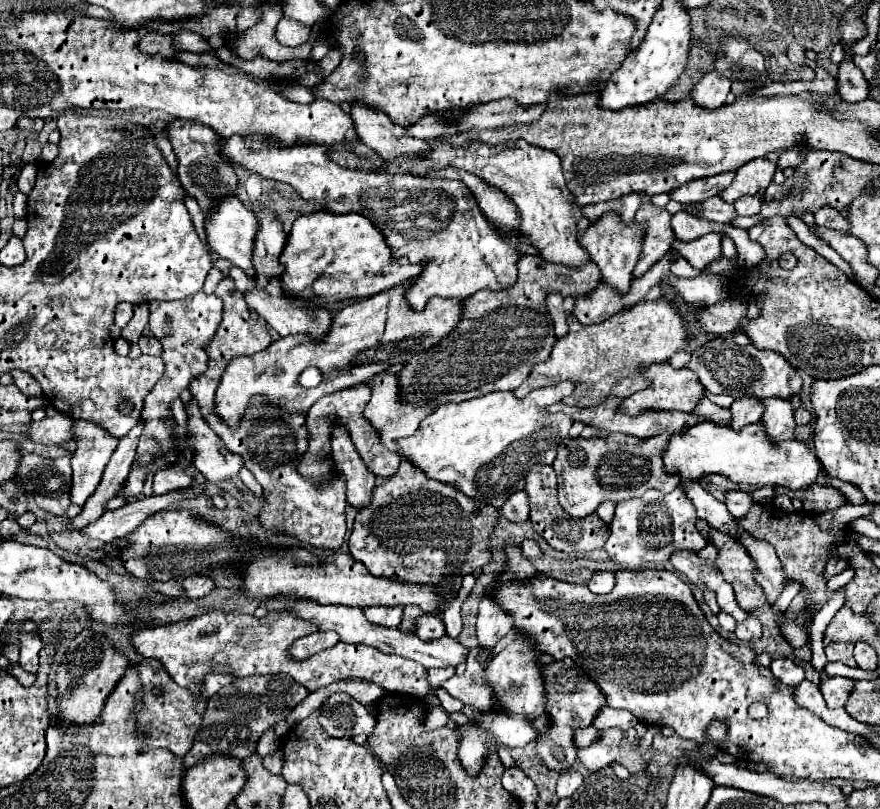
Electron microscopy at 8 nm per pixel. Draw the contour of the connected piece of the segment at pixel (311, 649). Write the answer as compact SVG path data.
M311 633L307 637L301 637L293 647L289 647L289 657L293 657L295 661L303 661L309 659L311 655L325 651L329 647L333 647L339 641L337 633Z

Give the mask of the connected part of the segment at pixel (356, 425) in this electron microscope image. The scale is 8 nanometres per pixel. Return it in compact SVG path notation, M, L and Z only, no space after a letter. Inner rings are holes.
M361 383L361 385L349 387L345 391L325 395L309 409L309 413L305 415L307 429L309 429L309 449L301 455L301 461L297 463L297 473L299 475L303 475L313 485L323 485L325 479L333 479L333 475L327 471L327 461L331 461L331 431L333 431L335 425L343 425L349 431L351 441L353 441L359 457L363 459L363 463L367 465L367 469L373 475L389 479L397 473L401 463L400 456L385 449L383 443L381 443L381 433L363 415L369 399L371 399L371 387L367 383Z

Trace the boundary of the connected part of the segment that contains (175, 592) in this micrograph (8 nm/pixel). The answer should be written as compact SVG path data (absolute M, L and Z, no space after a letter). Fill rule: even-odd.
M173 579L173 581L167 581L167 583L149 583L155 591L159 591L159 593L163 593L163 595L169 595L169 597L181 597L183 595L183 589L181 589L181 585Z

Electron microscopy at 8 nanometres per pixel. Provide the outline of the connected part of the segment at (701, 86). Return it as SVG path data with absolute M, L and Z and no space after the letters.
M707 73L703 79L691 89L689 97L693 97L693 103L703 109L719 109L727 103L731 91L731 81L717 77L717 73Z

